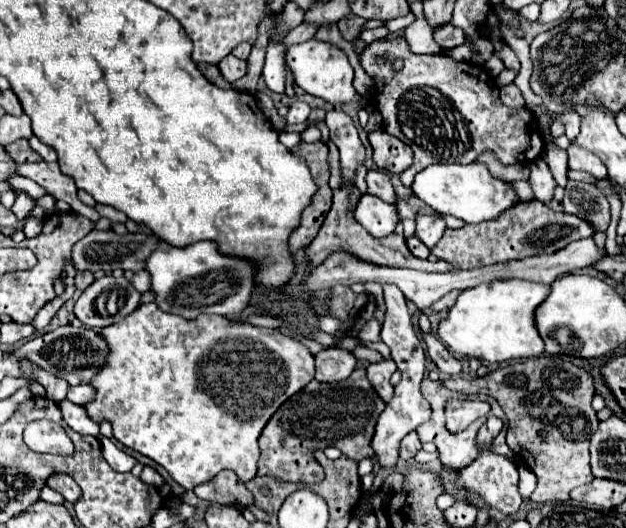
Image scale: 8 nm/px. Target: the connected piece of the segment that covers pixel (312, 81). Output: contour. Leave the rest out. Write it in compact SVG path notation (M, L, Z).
M309 39L301 45L293 45L287 51L287 63L295 75L295 83L303 91L307 91L319 99L325 99L331 105L361 101L361 95L353 87L353 67L351 67L347 55L341 49L337 49L335 45L329 45L329 43L323 43L317 39Z

